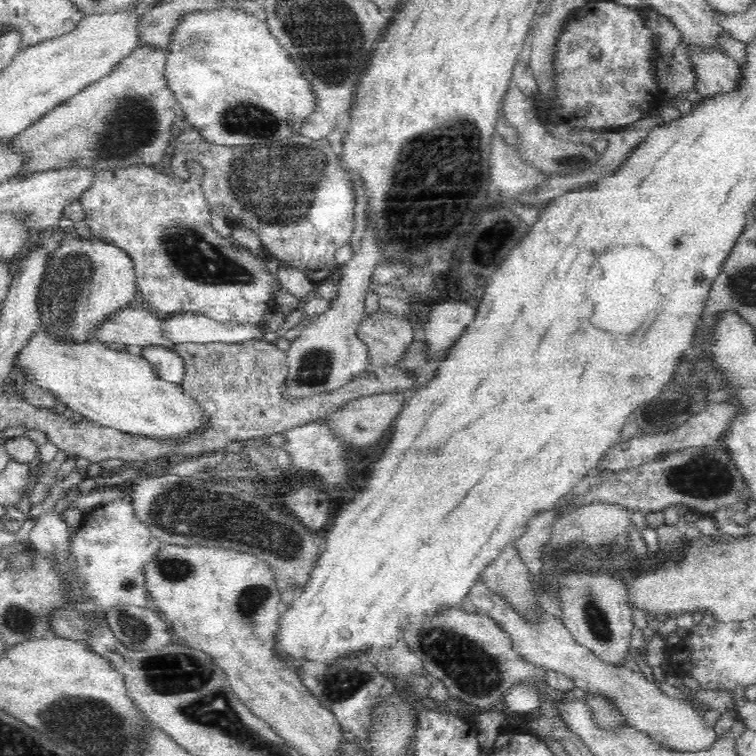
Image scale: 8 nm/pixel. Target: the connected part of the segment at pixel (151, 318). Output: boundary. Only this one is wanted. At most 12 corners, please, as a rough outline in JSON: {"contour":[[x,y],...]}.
{"contour":[[127,306],[93,333],[98,341],[141,347],[174,343],[163,336],[164,317]]}

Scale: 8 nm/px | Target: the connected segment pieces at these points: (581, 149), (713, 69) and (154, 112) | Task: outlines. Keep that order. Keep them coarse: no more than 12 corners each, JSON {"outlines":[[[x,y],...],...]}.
{"outlines":[[[510,82],[502,112],[524,163],[548,176],[596,162],[591,144],[544,128],[534,98]],[[688,43],[700,96],[730,92],[738,62],[718,45]],[[136,47],[9,142],[10,179],[169,157],[168,48]]]}

